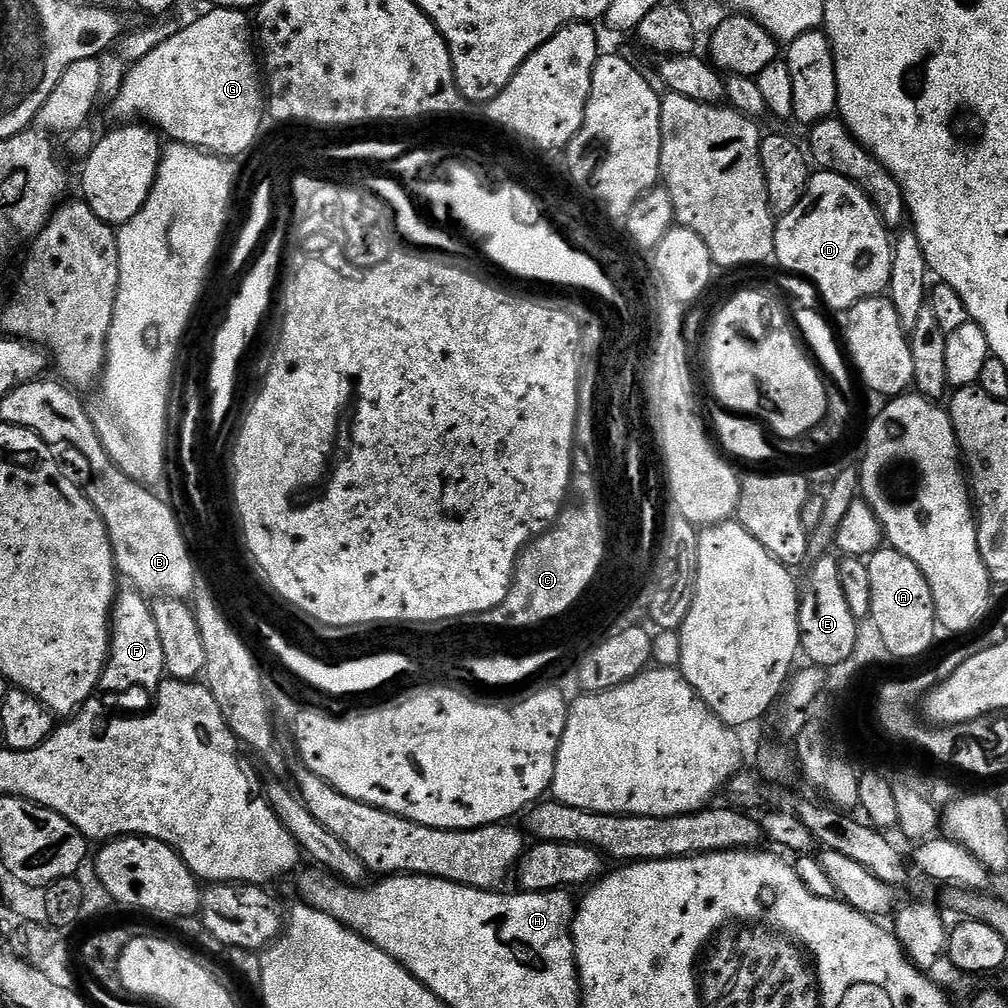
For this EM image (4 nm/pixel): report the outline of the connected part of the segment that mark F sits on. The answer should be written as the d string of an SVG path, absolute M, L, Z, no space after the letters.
M131 586L121 587L112 605L108 660L100 675L100 688L109 694L125 692L131 688L144 688L147 692L155 693L165 678L162 641L158 638L158 625L154 622L152 605L145 593Z

